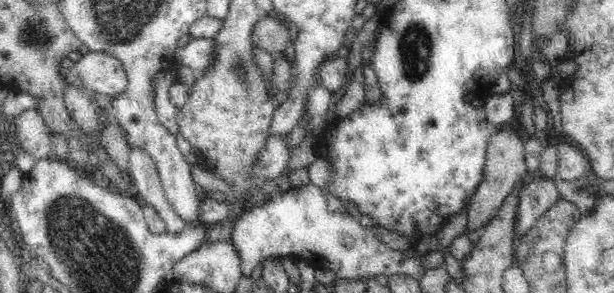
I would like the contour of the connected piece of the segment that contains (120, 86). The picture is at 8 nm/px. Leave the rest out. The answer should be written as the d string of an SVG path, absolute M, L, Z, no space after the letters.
M90 52L82 55L74 70L83 86L113 99L124 92L128 86L128 77L120 59L103 52Z

